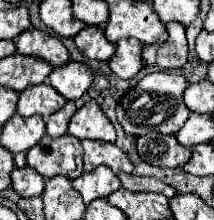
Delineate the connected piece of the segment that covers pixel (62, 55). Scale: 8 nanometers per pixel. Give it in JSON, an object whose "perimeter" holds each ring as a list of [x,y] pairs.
{"perimeter":[[[28,29],[16,39],[16,49],[20,55],[36,55],[48,61],[52,67],[66,65],[70,61],[68,49],[58,37],[46,35],[38,29]]]}

